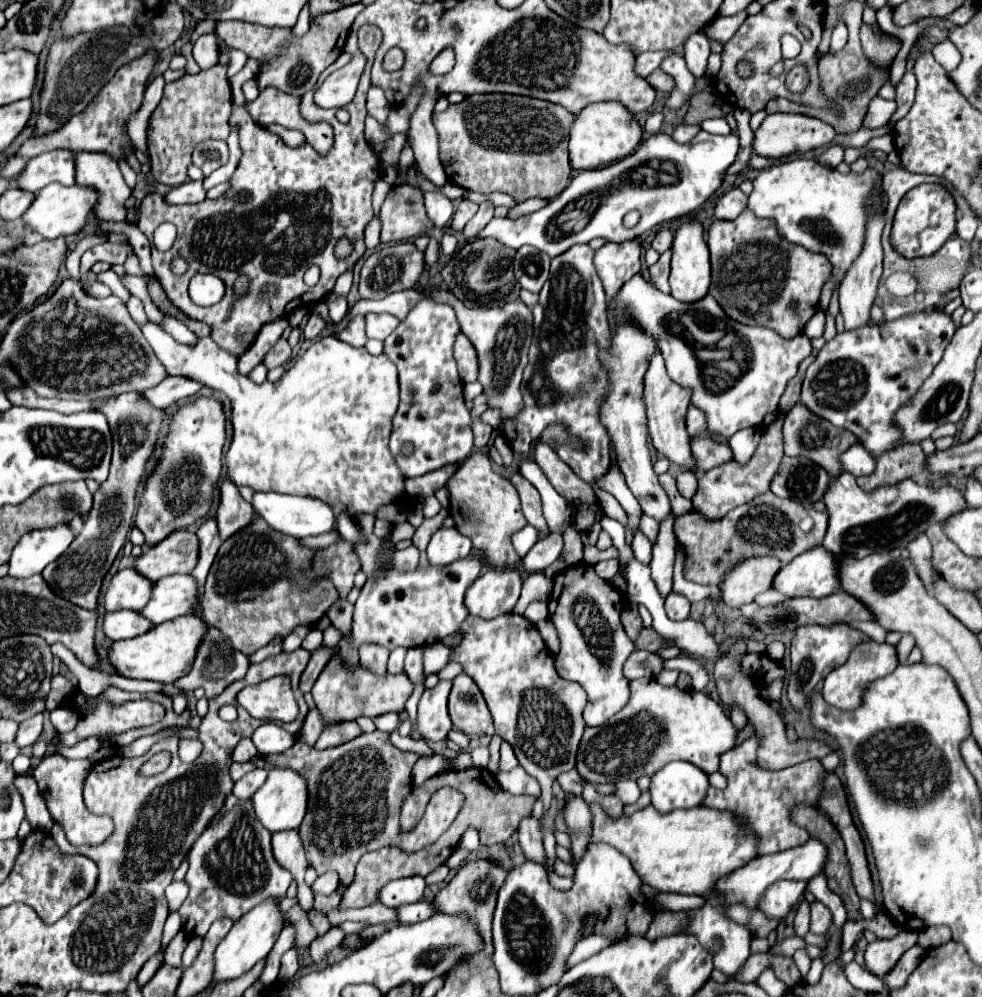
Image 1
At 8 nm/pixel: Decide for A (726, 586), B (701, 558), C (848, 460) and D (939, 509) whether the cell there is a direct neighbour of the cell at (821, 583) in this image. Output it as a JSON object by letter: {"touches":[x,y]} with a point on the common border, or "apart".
{"A":{"touches":[774,576]},"B":{"touches":[802,552]},"C":"apart","D":{"touches":[829,550]}}

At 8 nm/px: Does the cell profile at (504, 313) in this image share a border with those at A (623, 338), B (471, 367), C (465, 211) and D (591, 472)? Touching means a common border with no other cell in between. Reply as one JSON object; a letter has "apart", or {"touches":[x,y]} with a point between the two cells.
{"A":"apart","B":{"touches":[475,352]},"C":"apart","D":{"touches":[524,369]}}

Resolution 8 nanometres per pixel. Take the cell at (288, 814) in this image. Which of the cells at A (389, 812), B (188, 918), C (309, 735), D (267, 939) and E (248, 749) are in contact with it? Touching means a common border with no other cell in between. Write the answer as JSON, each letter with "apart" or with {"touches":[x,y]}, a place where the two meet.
{"A":{"touches":[306,787]},"B":{"touches":[259,819]},"C":"apart","D":"apart","E":"apart"}

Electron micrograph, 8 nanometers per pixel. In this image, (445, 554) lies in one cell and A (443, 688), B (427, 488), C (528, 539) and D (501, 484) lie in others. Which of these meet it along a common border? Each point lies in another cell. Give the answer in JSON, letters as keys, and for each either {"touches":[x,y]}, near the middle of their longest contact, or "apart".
{"A":"apart","B":"apart","C":"apart","D":{"touches":[465,536]}}

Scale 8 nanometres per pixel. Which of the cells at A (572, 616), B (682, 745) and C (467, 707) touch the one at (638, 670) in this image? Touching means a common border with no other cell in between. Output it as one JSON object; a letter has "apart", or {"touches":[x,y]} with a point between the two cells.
{"A":{"touches":[623,665]},"B":{"touches":[642,677]},"C":"apart"}

